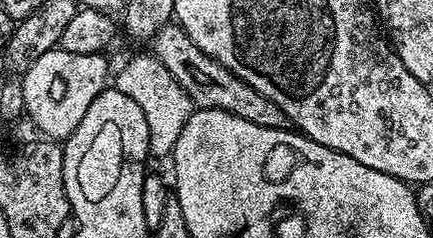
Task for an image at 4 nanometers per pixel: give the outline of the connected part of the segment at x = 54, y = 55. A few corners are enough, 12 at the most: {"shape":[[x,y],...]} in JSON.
{"shape":[[55,47],[21,74],[44,136],[76,131],[107,88],[102,53]]}

